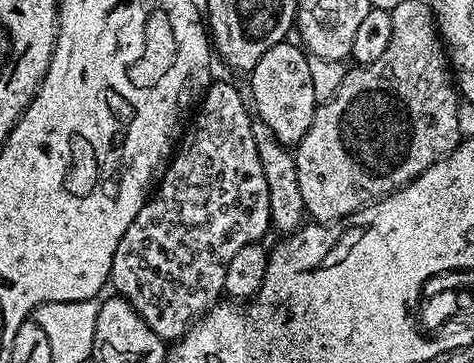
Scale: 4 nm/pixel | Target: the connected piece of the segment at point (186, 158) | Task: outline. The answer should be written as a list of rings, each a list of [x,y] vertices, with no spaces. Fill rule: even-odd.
[[[213,81],[204,91],[198,109],[191,115],[192,123],[190,118],[188,131],[186,126],[154,193],[134,216],[130,228],[118,240],[118,252],[114,252],[111,289],[116,289],[113,291],[125,298],[148,327],[165,340],[181,338],[200,315],[221,301],[226,264],[230,264],[238,248],[261,241],[272,224],[266,176],[262,176],[262,160],[258,160],[254,144],[254,118],[239,88],[228,81]]]

